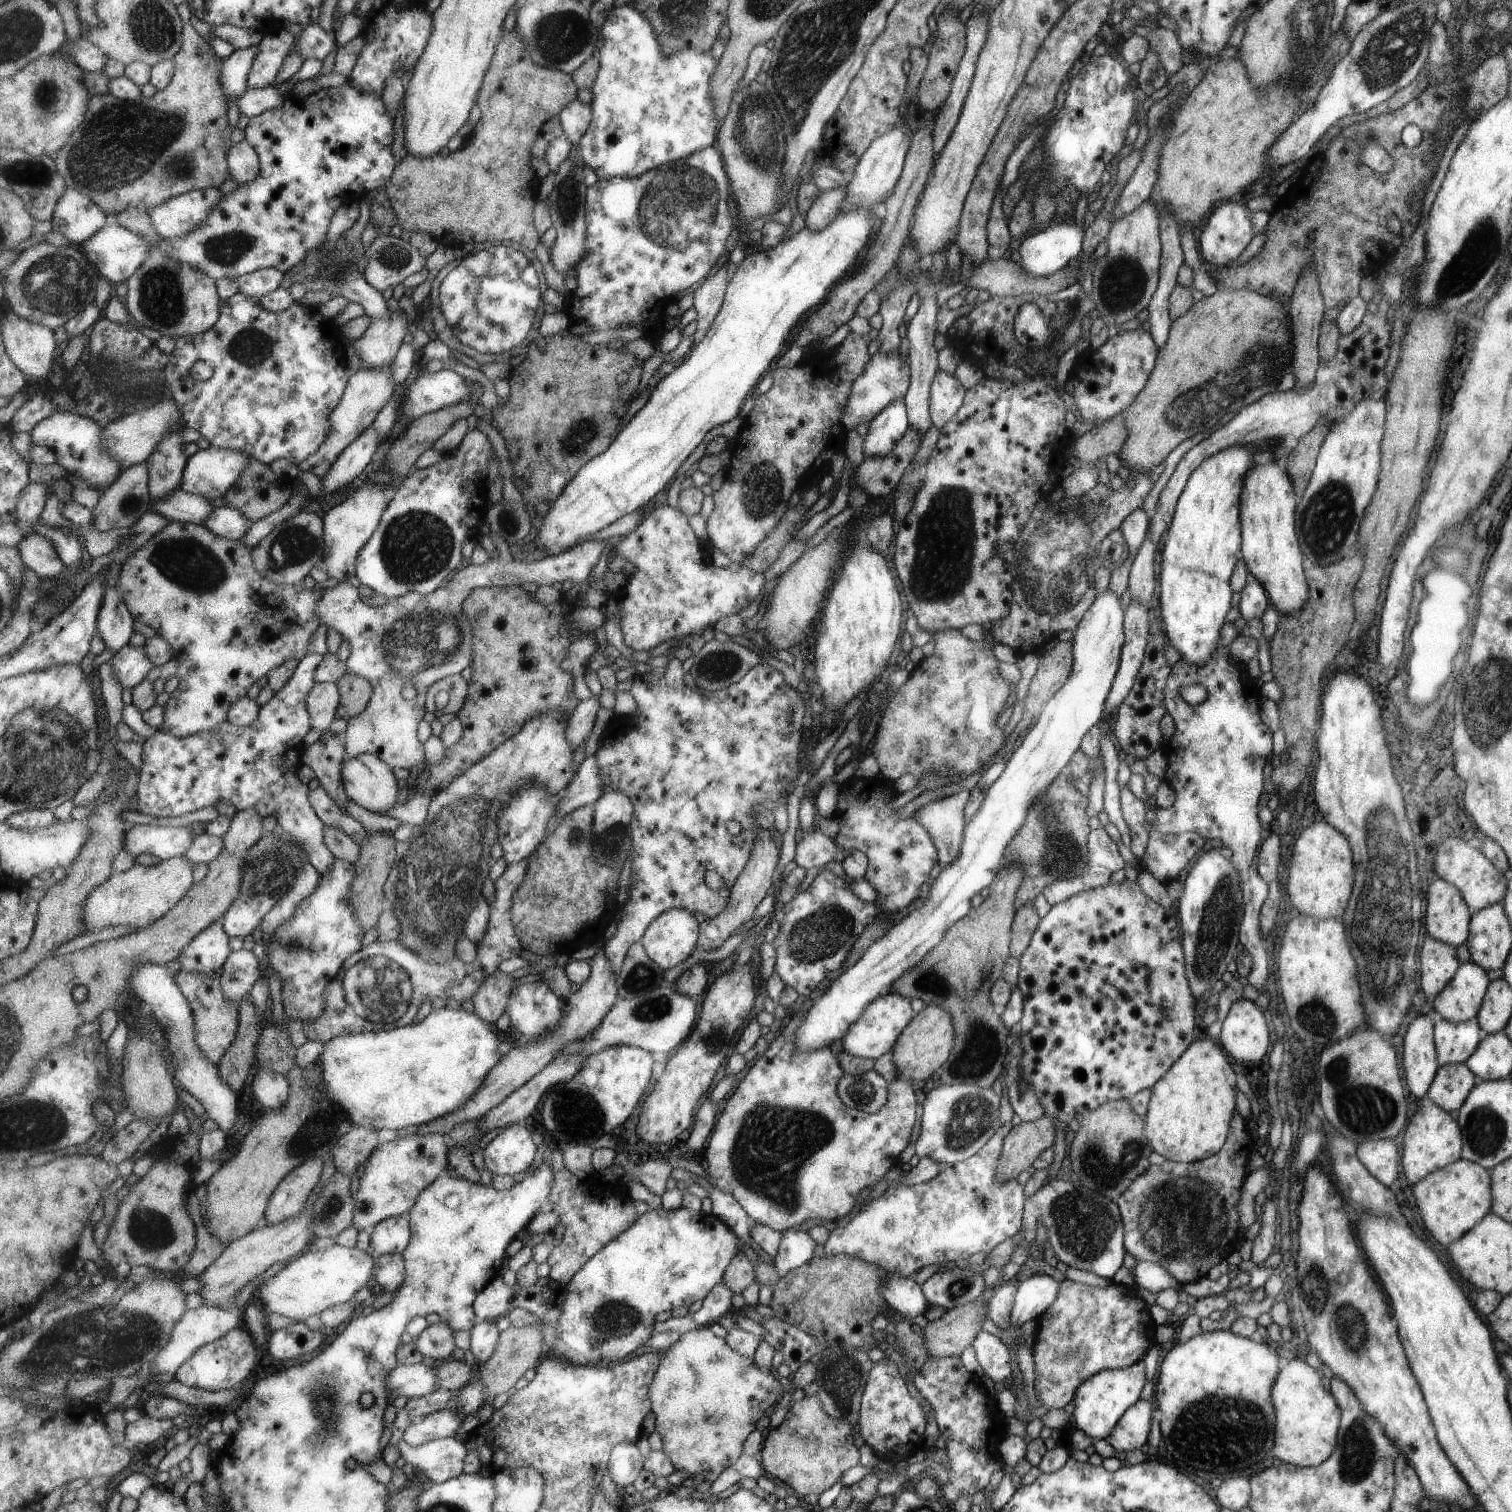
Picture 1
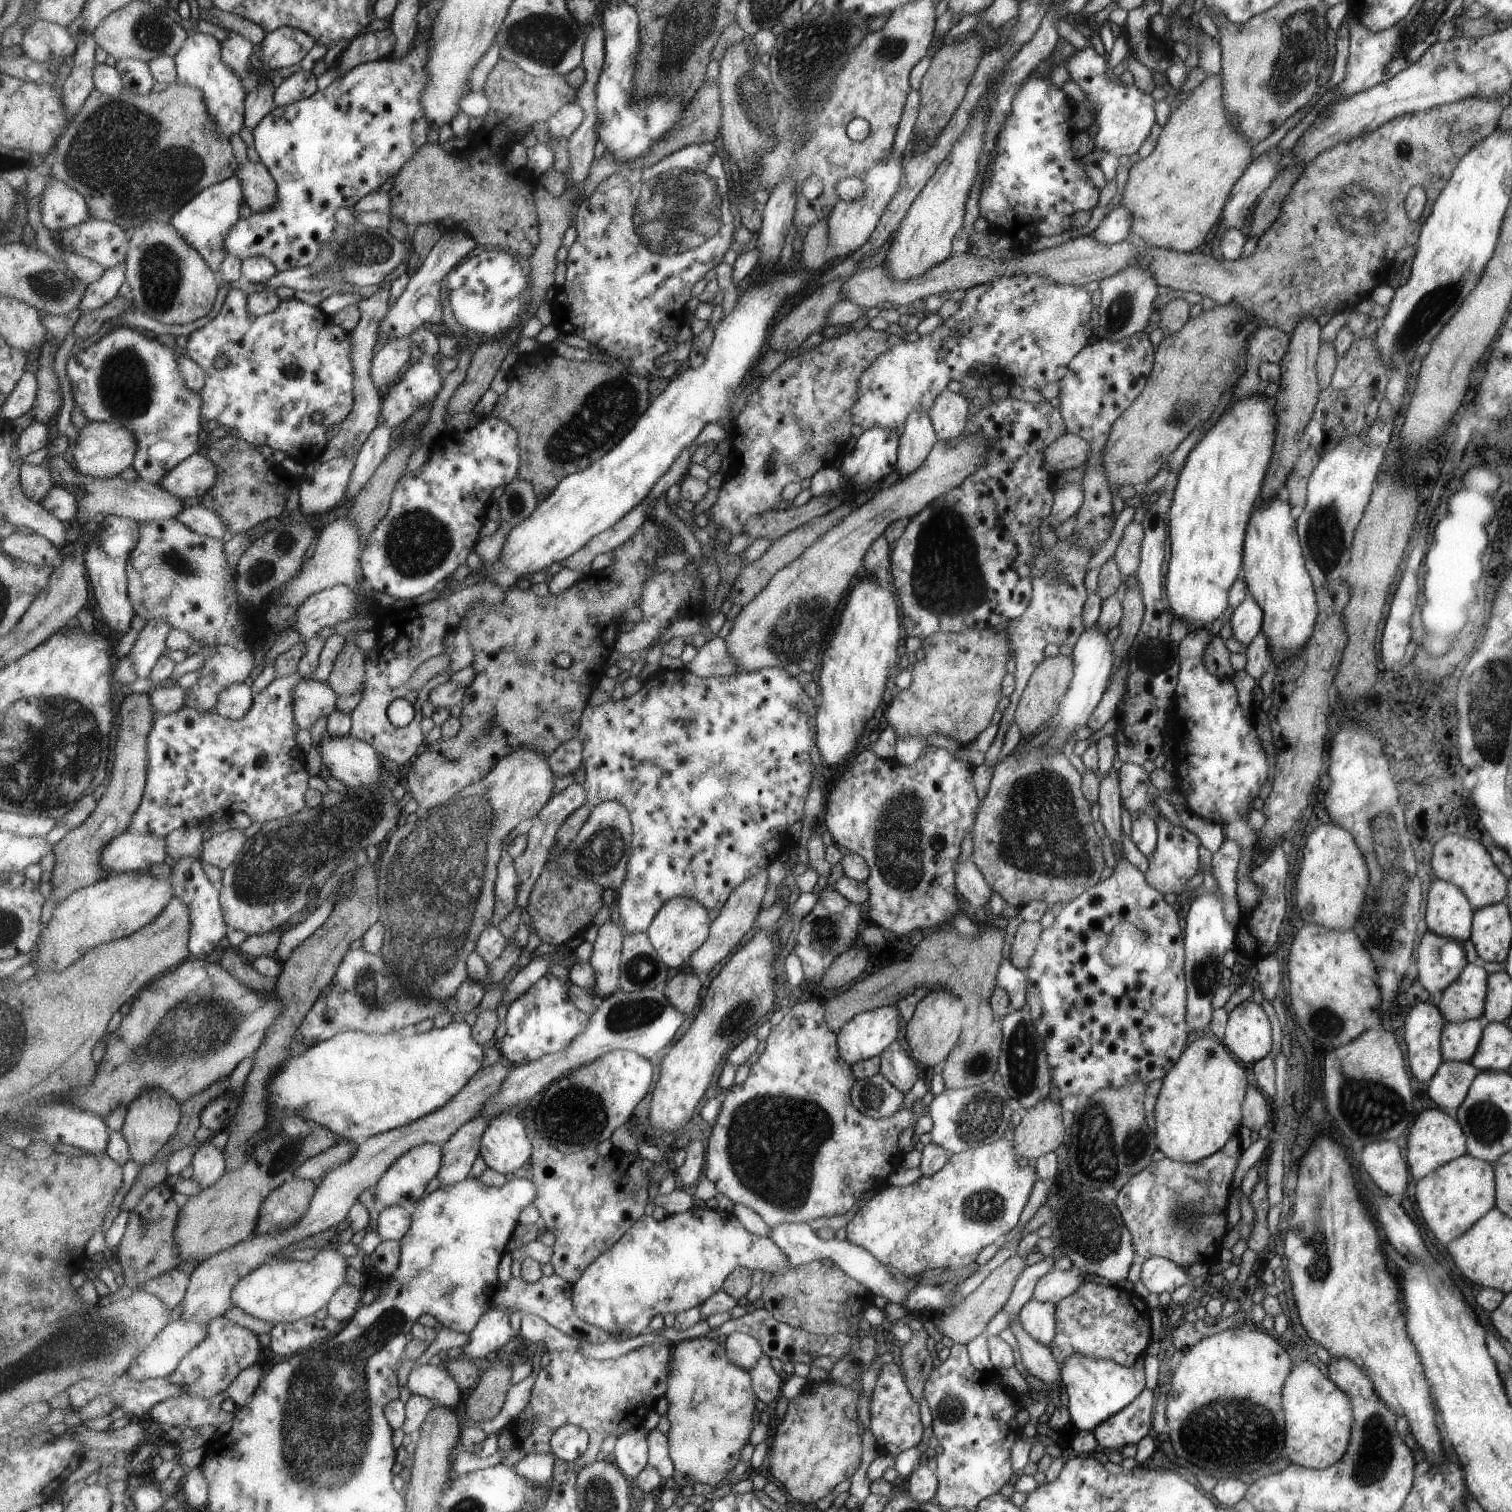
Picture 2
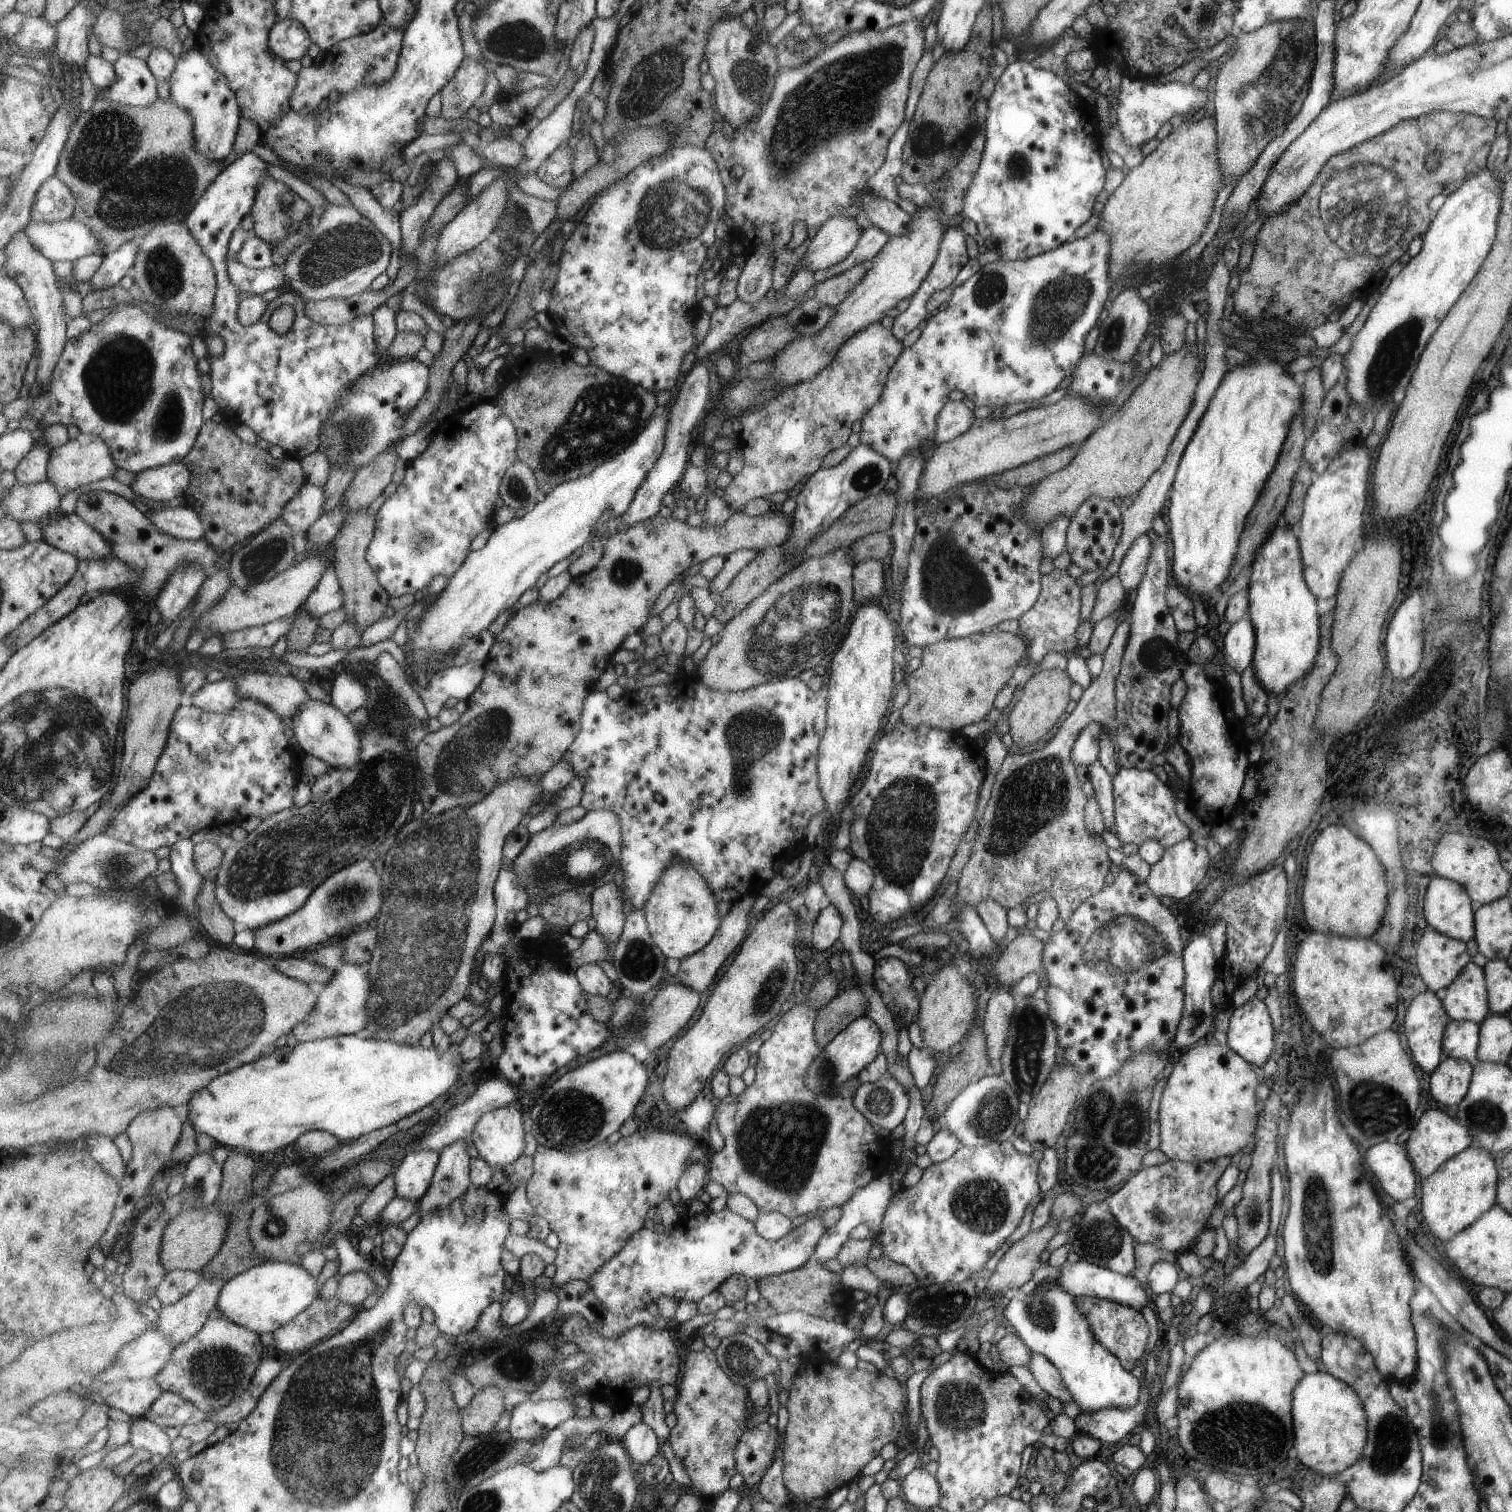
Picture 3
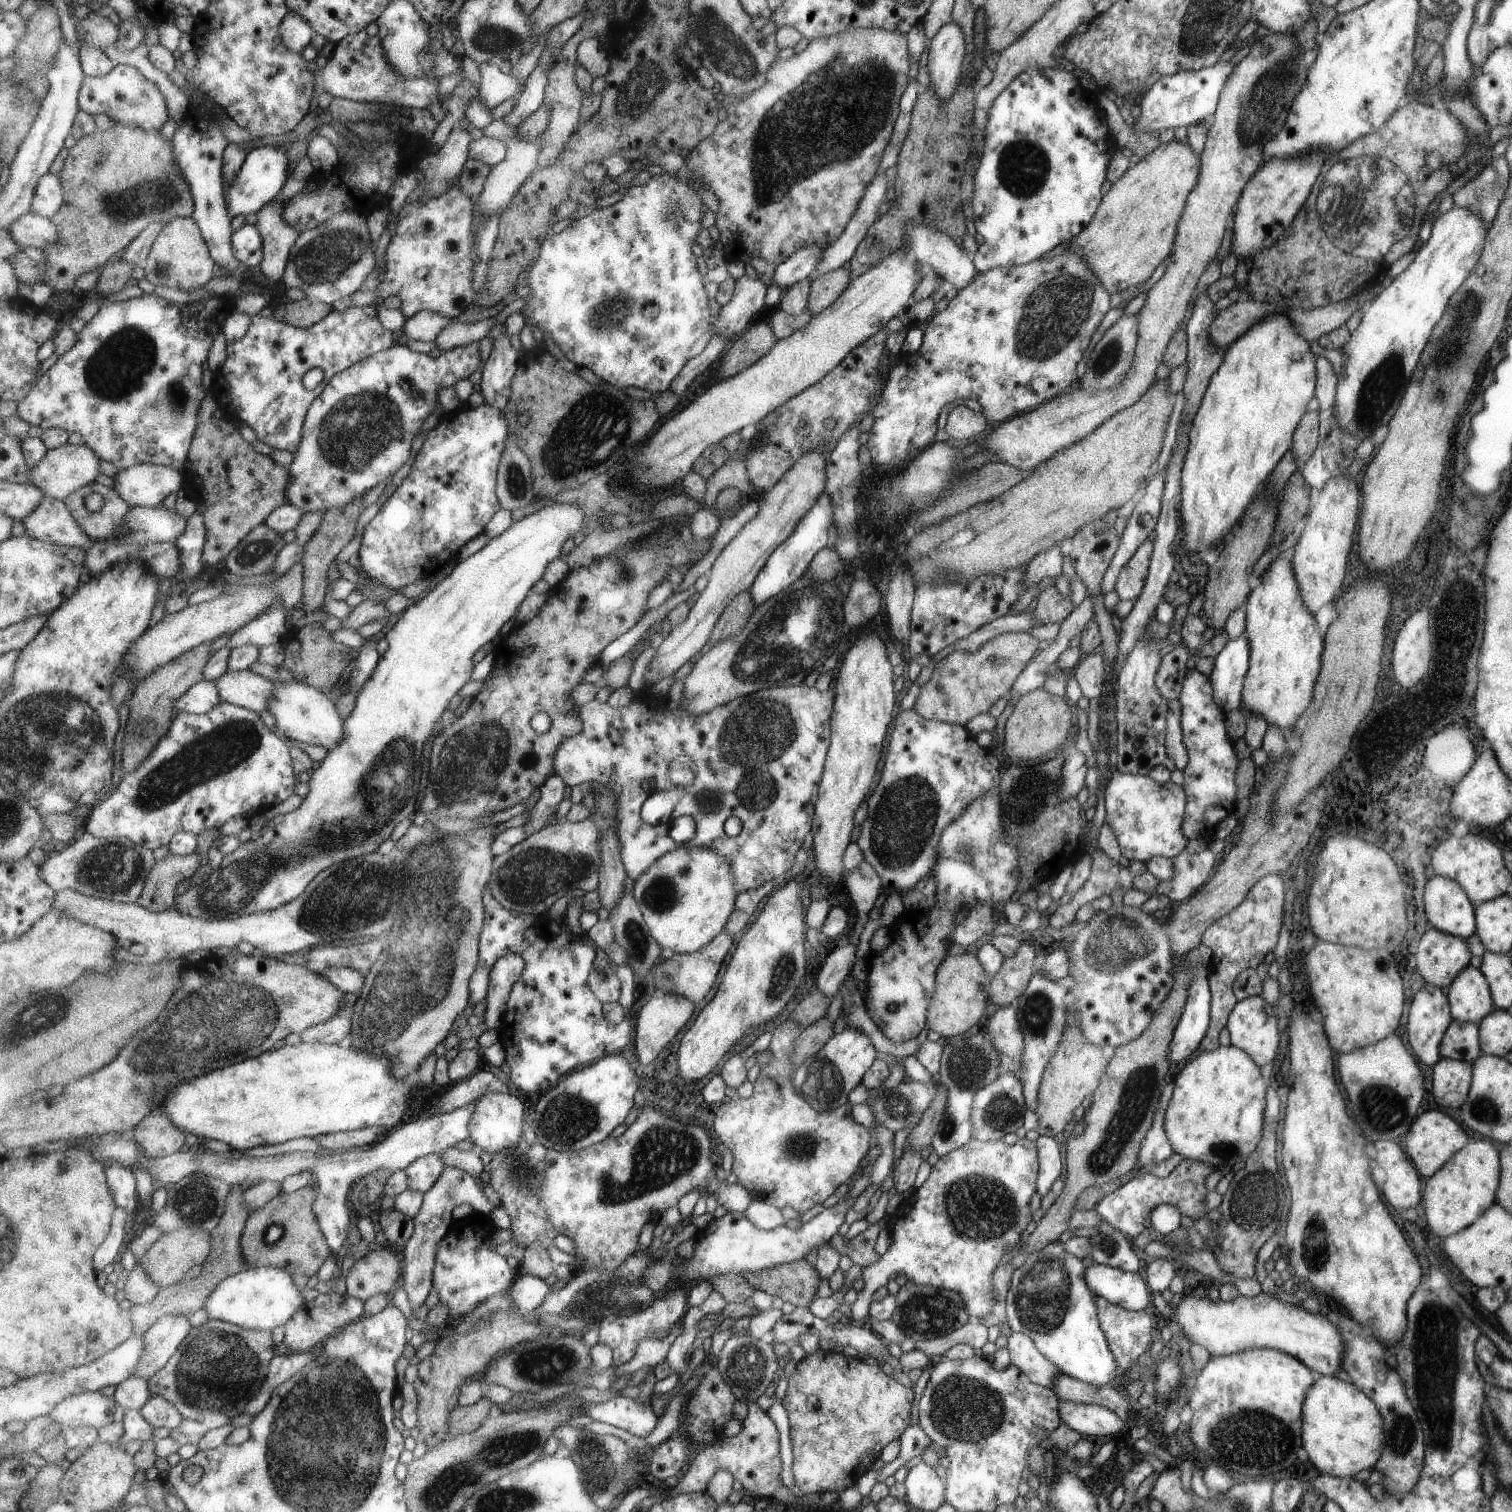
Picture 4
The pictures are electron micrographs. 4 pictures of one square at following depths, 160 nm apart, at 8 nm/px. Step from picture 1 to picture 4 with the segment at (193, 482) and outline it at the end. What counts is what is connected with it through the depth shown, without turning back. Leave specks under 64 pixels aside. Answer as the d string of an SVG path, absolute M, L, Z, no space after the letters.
M145 463L120 469L113 487L133 507L159 507L163 498L183 488L183 482L177 469Z

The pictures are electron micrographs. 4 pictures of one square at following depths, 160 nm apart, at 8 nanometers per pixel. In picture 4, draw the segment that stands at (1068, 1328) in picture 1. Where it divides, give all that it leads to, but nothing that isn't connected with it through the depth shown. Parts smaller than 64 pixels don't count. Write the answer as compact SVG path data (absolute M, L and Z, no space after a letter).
M1095 1296L1095 1305L1119 1371L1127 1371L1151 1340L1149 1318L1143 1311L1126 1311L1100 1296Z

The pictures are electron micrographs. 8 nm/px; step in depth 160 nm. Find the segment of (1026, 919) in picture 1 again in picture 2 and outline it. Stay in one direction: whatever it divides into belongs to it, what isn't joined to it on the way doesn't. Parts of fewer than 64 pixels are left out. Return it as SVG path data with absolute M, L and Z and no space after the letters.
M1021 921L1011 943L1008 961L1018 969L1027 970L1042 928L1039 923Z

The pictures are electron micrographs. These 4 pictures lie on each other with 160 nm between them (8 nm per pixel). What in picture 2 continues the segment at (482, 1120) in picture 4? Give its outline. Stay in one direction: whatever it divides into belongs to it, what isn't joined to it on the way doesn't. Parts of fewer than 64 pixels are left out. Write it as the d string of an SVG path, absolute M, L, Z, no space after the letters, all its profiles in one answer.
M501 1113L495 1117L483 1135L480 1144L480 1156L485 1160L489 1168L500 1172L501 1174L511 1174L518 1168L521 1168L525 1162L531 1161L534 1149L533 1140L529 1140L527 1130L523 1120L515 1113Z

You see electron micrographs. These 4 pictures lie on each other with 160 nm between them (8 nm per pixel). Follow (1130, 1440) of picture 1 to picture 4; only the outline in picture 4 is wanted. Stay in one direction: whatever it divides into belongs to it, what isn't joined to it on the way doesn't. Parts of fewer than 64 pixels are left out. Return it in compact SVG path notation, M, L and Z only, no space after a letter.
M1060 1402L1060 1417L1071 1430L1083 1436L1112 1436L1127 1428L1118 1416L1107 1408L1085 1403Z

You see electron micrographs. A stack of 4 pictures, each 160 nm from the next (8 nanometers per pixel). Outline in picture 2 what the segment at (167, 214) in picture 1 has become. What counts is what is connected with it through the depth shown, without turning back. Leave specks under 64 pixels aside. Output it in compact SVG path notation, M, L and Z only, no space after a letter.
M235 173L224 181L208 186L201 194L190 200L171 220L171 224L193 245L217 271L227 258L228 250L225 239L231 229L238 223L239 208L244 204L244 188L240 184L240 176Z

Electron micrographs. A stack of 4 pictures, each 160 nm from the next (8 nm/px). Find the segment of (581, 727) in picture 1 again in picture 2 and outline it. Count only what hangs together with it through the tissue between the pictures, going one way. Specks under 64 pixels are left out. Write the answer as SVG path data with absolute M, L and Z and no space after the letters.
M580 734L571 740L564 742L551 756L550 762L556 778L572 774L584 764L584 740L580 738Z

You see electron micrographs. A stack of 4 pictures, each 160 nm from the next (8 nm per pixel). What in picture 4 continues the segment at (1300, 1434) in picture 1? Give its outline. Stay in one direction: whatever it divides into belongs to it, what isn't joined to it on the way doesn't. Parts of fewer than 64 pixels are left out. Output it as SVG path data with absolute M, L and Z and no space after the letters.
M1320 1375L1308 1388L1303 1407L1303 1450L1320 1472L1342 1479L1353 1478L1363 1469L1375 1467L1383 1444L1382 1416L1373 1401L1352 1383Z

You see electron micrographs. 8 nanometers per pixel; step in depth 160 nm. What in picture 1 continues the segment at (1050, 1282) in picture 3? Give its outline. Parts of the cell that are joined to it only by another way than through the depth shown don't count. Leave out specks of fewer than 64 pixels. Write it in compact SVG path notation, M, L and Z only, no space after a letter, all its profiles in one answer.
M1138 1360L1125 1368L1105 1369L1095 1375L1088 1376L1076 1388L1070 1427L1079 1429L1095 1441L1104 1439L1109 1435L1109 1432L1111 1432L1127 1408L1131 1407L1139 1399L1139 1392L1145 1382L1142 1360Z

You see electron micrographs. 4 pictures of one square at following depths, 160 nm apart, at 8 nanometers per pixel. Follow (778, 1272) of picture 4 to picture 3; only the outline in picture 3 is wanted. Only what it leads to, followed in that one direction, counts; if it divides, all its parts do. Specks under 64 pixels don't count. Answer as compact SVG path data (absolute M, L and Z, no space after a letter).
M812 1257L799 1268L758 1279L757 1286L761 1298L765 1298L777 1313L803 1311L823 1320L844 1321L844 1316L853 1309L850 1304L852 1291L841 1284L839 1274L829 1272Z

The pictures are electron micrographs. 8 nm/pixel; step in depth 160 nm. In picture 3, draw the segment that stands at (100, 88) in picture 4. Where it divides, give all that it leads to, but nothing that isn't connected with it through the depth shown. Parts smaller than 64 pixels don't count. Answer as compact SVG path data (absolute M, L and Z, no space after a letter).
M120 54L114 62L116 79L109 88L100 92L95 88L96 99L118 102L134 107L146 107L159 99L158 78L149 68L148 61Z

